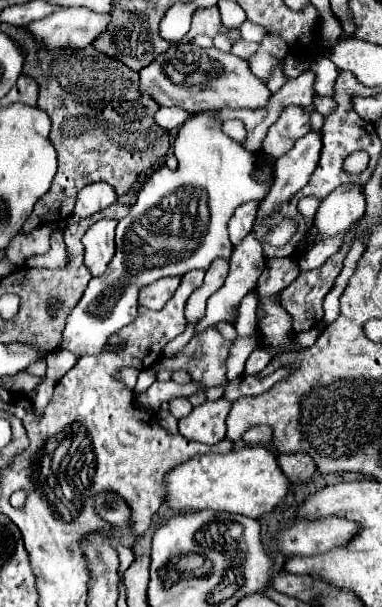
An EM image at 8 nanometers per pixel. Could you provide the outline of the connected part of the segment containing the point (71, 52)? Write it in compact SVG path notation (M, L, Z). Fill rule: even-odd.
M33 45L23 55L25 55L23 75L33 77L39 85L37 107L51 117L53 125L51 125L49 139L59 157L59 169L51 189L37 201L31 217L23 225L23 233L31 233L39 225L51 225L51 223L59 223L59 219L67 219L73 213L77 193L89 183L105 181L115 189L117 195L127 193L141 171L149 169L155 161L167 155L169 133L153 125L153 113L159 109L159 105L151 97L137 93L139 73L131 71L121 61L97 53L93 47L37 51L37 45Z

